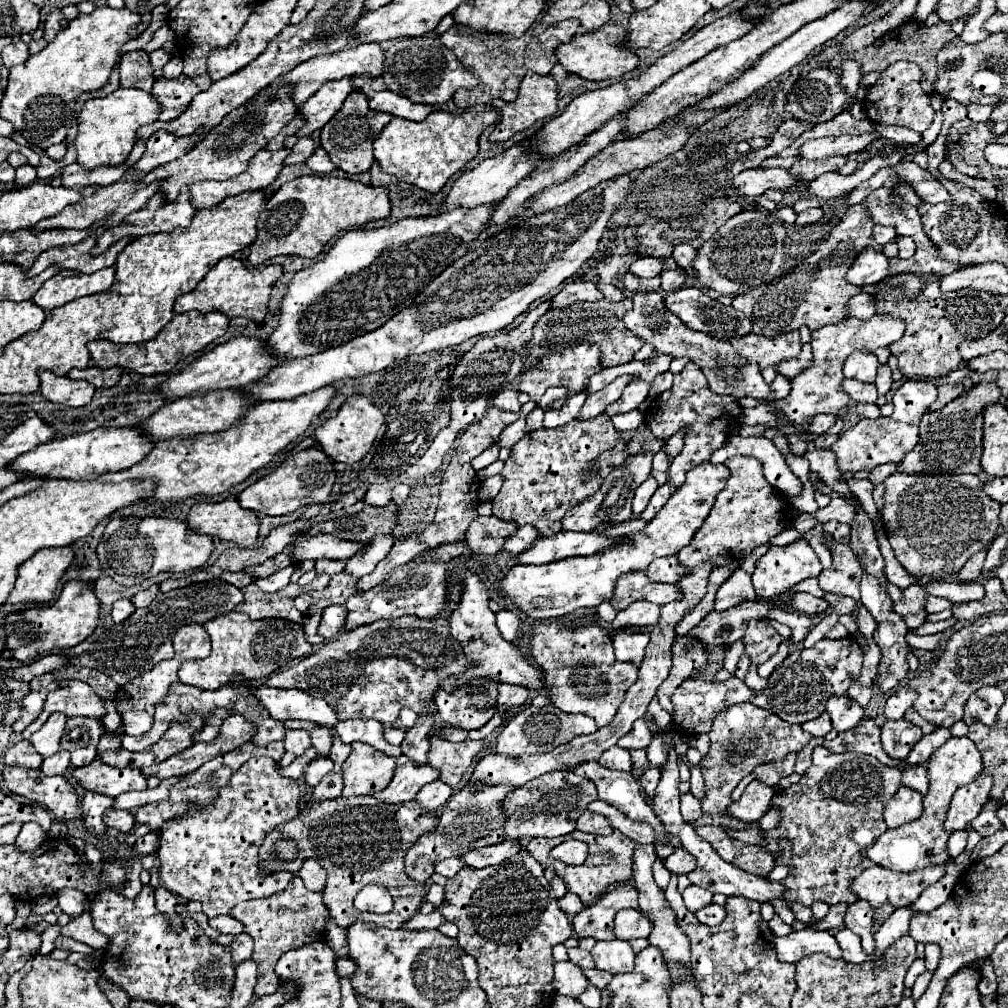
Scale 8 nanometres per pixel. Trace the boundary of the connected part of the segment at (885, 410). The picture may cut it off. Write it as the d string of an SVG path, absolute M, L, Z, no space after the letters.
M915 376L909 378L903 377L901 381L893 382L894 385L892 389L886 394L887 405L881 406L881 416L888 417L893 413L893 404L892 404L893 395L895 391L899 388L899 385L902 385L903 383L905 383L905 381L909 381L909 380L926 380L926 379L925 377L921 377L921 376Z

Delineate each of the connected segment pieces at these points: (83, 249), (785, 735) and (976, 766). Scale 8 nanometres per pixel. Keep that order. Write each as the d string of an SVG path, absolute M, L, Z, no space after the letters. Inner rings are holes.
M87 237L75 245L65 245L65 247L57 247L57 249L49 249L45 253L41 253L35 261L35 265L27 271L29 277L39 275L43 269L47 269L49 265L59 265L61 269L69 269L69 271L79 271L79 273L93 273L99 271L103 267L111 267L115 265L117 255L131 243L129 237L117 241L113 247L109 247L105 253L93 257L91 249L95 247L95 237Z
M739 703L723 709L711 727L711 747L705 759L699 763L705 779L705 797L701 809L705 813L725 813L731 805L731 793L737 783L749 775L757 765L783 759L791 751L801 751L811 741L799 725L791 725L771 711L765 711L751 703Z
M951 737L945 745L933 753L927 761L927 773L929 773L929 791L923 795L923 815L907 825L901 825L897 829L887 829L871 849L865 849L865 857L871 859L875 865L891 869L891 871L919 871L927 865L941 865L949 861L947 841L951 831L943 827L949 801L953 793L961 787L973 781L983 771L981 765L981 753L967 737Z

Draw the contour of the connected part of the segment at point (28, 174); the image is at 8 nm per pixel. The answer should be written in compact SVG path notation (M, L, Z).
M23 165L23 167L17 169L15 183L17 183L19 187L27 187L27 185L31 185L35 179L37 179L37 171L35 171L31 165Z

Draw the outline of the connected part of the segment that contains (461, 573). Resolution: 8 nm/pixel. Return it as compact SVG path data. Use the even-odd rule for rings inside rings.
M457 569L455 577L459 577L459 581L463 581L463 597L461 603L457 605L457 609L453 611L453 615L449 617L451 623L451 635L461 643L465 659L469 663L469 669L461 675L451 675L447 679L441 681L441 689L451 693L457 687L463 687L471 677L485 677L485 679L493 679L499 683L511 683L511 685L521 685L527 689L543 689L545 687L545 673L541 667L535 667L513 643L505 641L499 633L497 633L497 625L495 625L495 613L487 607L489 597L487 597L487 589L483 585L483 581L475 575L469 573L465 569Z

